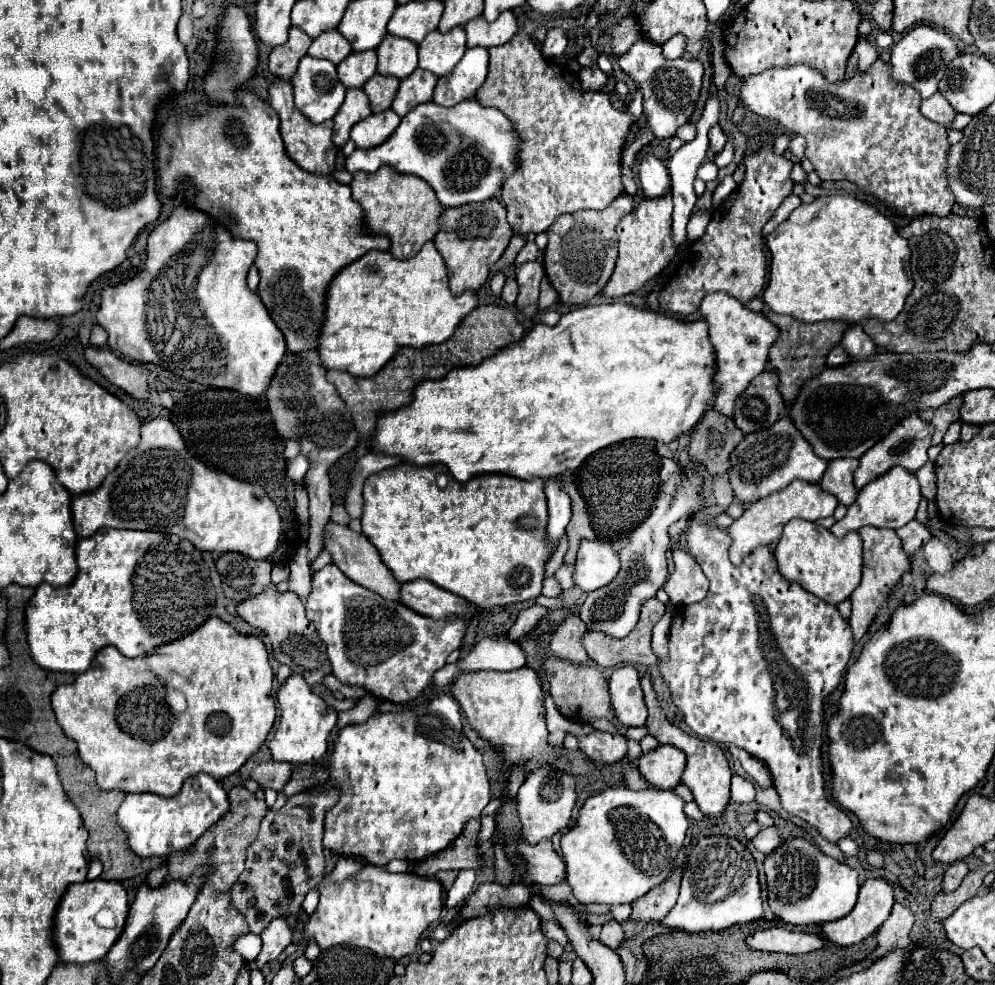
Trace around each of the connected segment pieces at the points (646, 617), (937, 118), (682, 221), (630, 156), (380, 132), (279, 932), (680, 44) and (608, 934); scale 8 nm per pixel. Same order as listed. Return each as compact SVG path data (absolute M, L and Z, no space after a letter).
M648 598L644 604L642 604L642 610L640 610L640 620L636 624L636 628L626 636L626 638L612 638L612 636L606 636L604 632L594 632L594 630L586 630L586 634L582 636L582 644L588 652L588 656L592 656L592 660L596 664L600 664L602 668L614 668L614 666L652 666L656 662L656 654L652 652L650 648L650 638L652 638L652 628L656 626L656 622L662 618L666 606L658 600L658 598Z
M936 92L934 96L922 100L920 112L922 112L928 120L934 120L934 122L938 122L938 124L942 124L942 126L946 126L946 128L950 128L950 122L952 122L952 118L956 116L956 112L952 110L952 106L946 102L946 98L944 98L940 92Z
M712 96L708 102L706 102L706 108L696 124L696 138L688 144L684 144L668 162L668 170L670 170L670 178L672 178L672 196L674 196L674 212L672 212L672 242L674 246L682 246L688 242L688 234L686 234L686 226L688 226L688 220L690 220L690 214L696 206L696 194L694 194L694 178L696 178L696 170L698 166L704 162L704 156L706 156L706 150L708 150L708 130L712 124L718 122L718 114L720 114L720 104L718 104L718 96Z
M640 134L640 136L636 136L636 142L626 147L622 152L622 165L631 167L636 160L637 154L644 147L644 144L648 144L652 138L654 138L652 134Z
M384 110L380 114L370 114L368 118L356 122L350 130L350 138L354 140L356 148L374 148L382 144L400 124L400 116L392 110Z
M274 918L262 930L260 938L262 938L262 950L260 950L258 958L254 960L256 966L264 966L264 964L276 960L284 952L284 948L292 942L292 932L290 932L286 918Z
M678 34L678 36L672 36L666 44L662 44L662 52L666 58L678 58L684 54L684 36Z
M608 920L604 926L602 926L602 932L600 932L600 942L606 944L608 948L618 948L620 942L624 938L624 930L622 926L616 922L616 920Z

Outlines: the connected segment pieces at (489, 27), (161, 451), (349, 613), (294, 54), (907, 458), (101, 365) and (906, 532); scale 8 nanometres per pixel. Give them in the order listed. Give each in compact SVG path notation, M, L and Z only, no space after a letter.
M502 12L498 20L486 22L484 18L474 18L466 26L466 46L482 46L482 48L492 48L492 46L502 46L506 44L518 30L516 18L512 12Z
M152 418L142 426L142 440L132 448L112 470L104 482L86 494L72 498L72 522L78 538L92 536L98 528L126 528L126 530L152 530L162 534L176 534L192 542L198 550L208 552L240 552L254 560L268 558L280 540L282 520L276 504L268 498L266 490L258 484L230 478L228 474L214 472L196 460L184 446L180 432L166 418Z
M336 564L324 566L312 576L312 592L306 598L306 616L314 624L318 638L326 644L328 660L334 676L342 684L358 684L376 698L400 704L420 696L420 692L432 682L434 674L446 664L446 658L460 648L466 634L464 618L434 620L422 614L414 614L408 606L386 600L380 594L352 582Z
M290 28L288 42L284 46L278 46L270 54L268 70L274 78L290 80L296 72L296 66L302 56L306 56L308 48L312 44L312 38L308 38L300 28Z
M912 414L910 418L902 420L884 440L880 440L876 446L872 446L872 450L868 450L862 458L860 458L860 466L854 472L854 486L856 490L860 490L864 484L868 484L870 480L878 478L880 474L884 474L888 468L894 466L902 466L910 472L920 470L926 462L928 462L928 448L930 448L930 438L932 438L934 426L924 422L922 418L918 418L916 414Z
M86 348L84 358L90 366L94 366L106 380L110 380L114 386L122 388L124 392L132 394L134 398L144 400L148 396L148 384L146 384L146 366L126 362L118 358L112 350L106 348Z
M912 520L906 526L898 528L896 534L900 536L902 548L906 554L914 554L918 548L922 548L932 538L932 534L926 530L926 526L920 524L918 520Z

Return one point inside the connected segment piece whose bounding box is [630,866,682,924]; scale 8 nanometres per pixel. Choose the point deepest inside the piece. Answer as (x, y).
(652, 908)

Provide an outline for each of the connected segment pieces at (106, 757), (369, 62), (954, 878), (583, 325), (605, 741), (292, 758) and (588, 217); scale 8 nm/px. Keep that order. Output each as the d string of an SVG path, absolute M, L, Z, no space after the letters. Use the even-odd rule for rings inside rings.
M212 616L208 618L208 622L204 622L204 626L200 626L200 630L194 630L192 634L186 634L184 638L178 638L176 642L168 642L164 646L160 646L160 650L154 650L150 654L144 654L144 656L136 656L136 658L126 658L122 656L116 648L112 646L104 646L92 666L78 674L76 680L72 684L64 684L64 686L58 686L52 694L52 708L54 708L54 714L56 714L56 720L60 722L60 728L64 730L64 734L68 738L72 738L78 746L78 754L80 754L80 760L92 768L96 772L96 784L98 788L102 790L122 790L122 792L152 792L152 794L158 794L158 796L176 796L184 782L188 778L194 778L196 774L204 772L204 774L210 774L214 780L222 780L230 774L234 774L236 770L242 768L242 764L264 744L268 732L272 730L274 726L274 720L276 720L276 704L274 704L274 698L272 698L272 668L268 664L268 652L266 652L266 646L264 642L258 638L258 636L246 636L246 634L240 634L236 628L232 628L228 622L220 620L218 616ZM158 680L164 680L164 688L162 688L162 694L164 694L164 700L162 696L158 698L154 694L156 690L156 684ZM166 688L174 688L174 690L180 690L186 698L186 710L176 714L168 702L166 702Z
M376 50L352 52L338 66L338 78L346 88L362 88L376 74Z
M964 860L954 862L954 864L946 870L946 874L944 874L942 892L952 892L952 890L956 890L956 888L962 884L962 880L964 880L966 874L968 874L968 864L966 864Z
M622 302L584 306L574 312L564 314L556 326L536 324L520 342L514 342L512 346L504 346L504 350L498 350L492 358L484 358L484 362L478 366L454 368L442 380L420 382L420 386L416 386L412 406L406 406L404 410L398 410L396 414L384 414L384 418L376 422L376 434L372 436L372 450L386 454L386 456L400 456L402 462L408 462L412 466L444 464L448 466L450 474L458 482L468 482L472 476L478 476L478 474L508 474L508 476L516 476L524 480L532 480L532 478L548 480L564 472L574 472L590 454L614 442L626 440L626 438L652 438L652 440L662 440L662 442L670 442L678 438L682 432L690 430L698 422L704 410L712 408L714 372L716 372L716 360L714 360L714 350L708 338L708 326L704 320L686 324L686 322L676 320L670 314L638 310Z
M594 730L584 736L576 736L580 750L594 762L596 766L616 764L626 756L626 738L616 732Z
M290 674L282 686L278 688L278 704L282 710L278 730L274 738L268 742L272 758L276 762L290 762L290 764L316 764L322 760L328 748L328 734L336 726L336 710L328 708L318 694L304 682L302 674Z
M622 194L604 210L578 210L574 214L564 214L546 230L548 246L544 250L544 272L564 304L586 304L602 292L618 258L618 238L614 228L632 206L632 196Z

